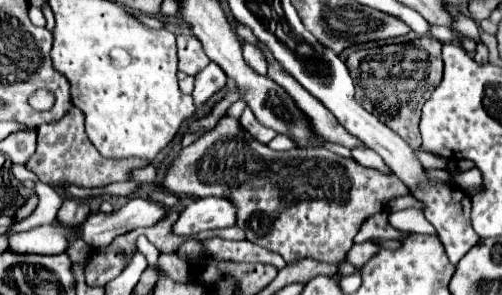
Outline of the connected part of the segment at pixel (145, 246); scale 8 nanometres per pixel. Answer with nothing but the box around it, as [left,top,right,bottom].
[138,235,160,267]

